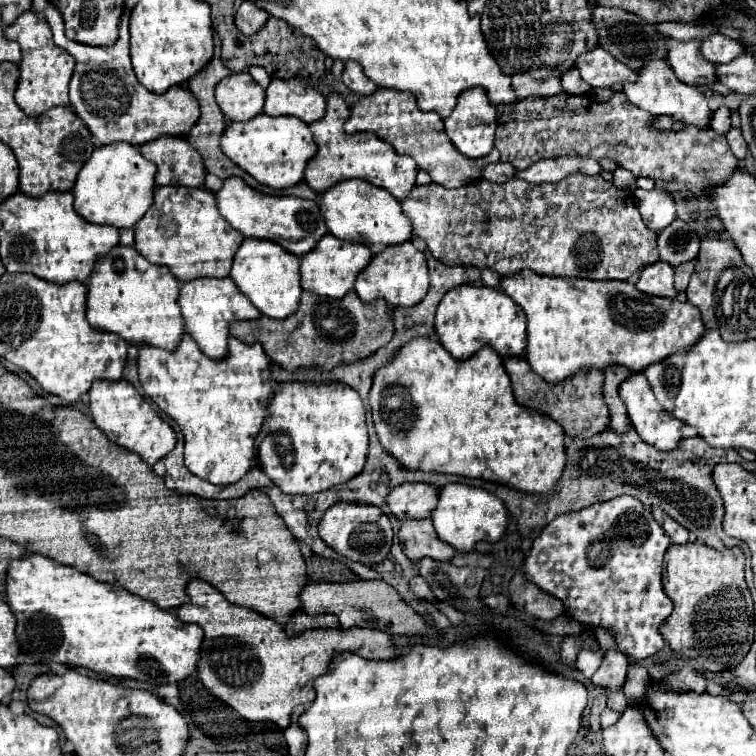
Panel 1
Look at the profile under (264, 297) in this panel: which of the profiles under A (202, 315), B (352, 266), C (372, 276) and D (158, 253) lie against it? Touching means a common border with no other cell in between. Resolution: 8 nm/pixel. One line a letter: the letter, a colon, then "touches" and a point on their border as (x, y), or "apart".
A: touches (245, 295)
B: touches (300, 275)
C: apart
D: touches (234, 256)

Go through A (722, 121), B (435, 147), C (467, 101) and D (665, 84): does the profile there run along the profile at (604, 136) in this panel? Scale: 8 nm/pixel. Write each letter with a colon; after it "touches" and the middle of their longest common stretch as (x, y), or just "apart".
A: touches (717, 132)
B: touches (498, 151)
C: touches (496, 128)
D: touches (637, 106)

